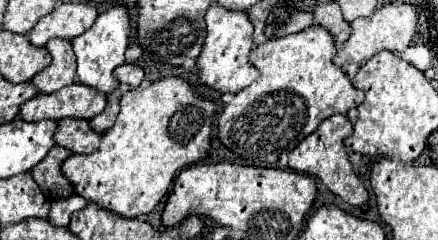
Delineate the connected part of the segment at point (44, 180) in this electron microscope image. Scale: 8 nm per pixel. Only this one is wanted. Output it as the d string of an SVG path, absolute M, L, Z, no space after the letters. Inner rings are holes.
M55 145L47 153L47 157L31 169L33 179L39 183L41 191L45 193L45 197L49 201L57 201L57 199L63 199L63 197L71 197L75 193L71 181L67 181L67 177L61 171L63 161L67 157L71 157L71 155L73 153L69 149L63 149L61 145Z

